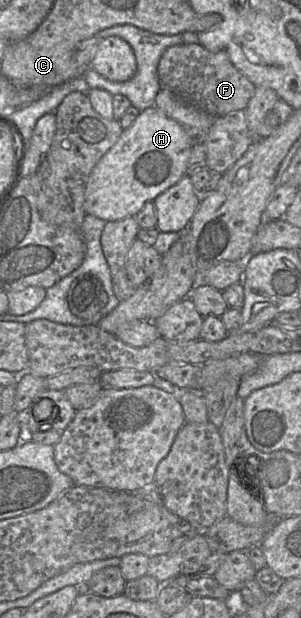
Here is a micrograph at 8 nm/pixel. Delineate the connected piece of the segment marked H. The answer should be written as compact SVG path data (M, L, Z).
M155 106L141 111L92 169L84 193L86 215L105 222L135 217L147 201L152 202L187 175L192 145L185 129Z

